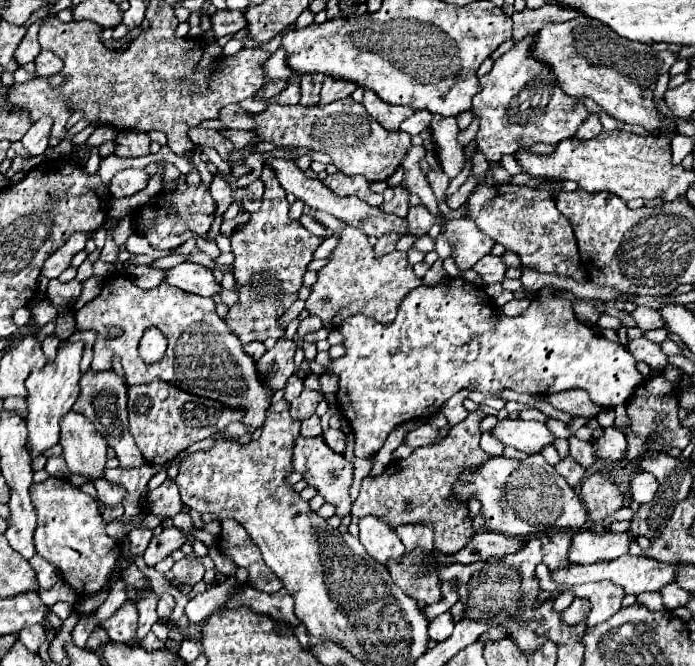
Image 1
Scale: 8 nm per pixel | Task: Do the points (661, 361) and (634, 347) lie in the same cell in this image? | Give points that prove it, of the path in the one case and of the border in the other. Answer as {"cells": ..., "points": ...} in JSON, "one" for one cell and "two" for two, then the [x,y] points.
{"cells":"one","points":[[649,346]]}

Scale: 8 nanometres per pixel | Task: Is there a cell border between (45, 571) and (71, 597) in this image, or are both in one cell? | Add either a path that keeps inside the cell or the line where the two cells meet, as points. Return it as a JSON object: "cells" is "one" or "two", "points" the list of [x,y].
{"cells":"two","points":[[40,587],[45,590],[49,590],[60,579],[62,579]]}

